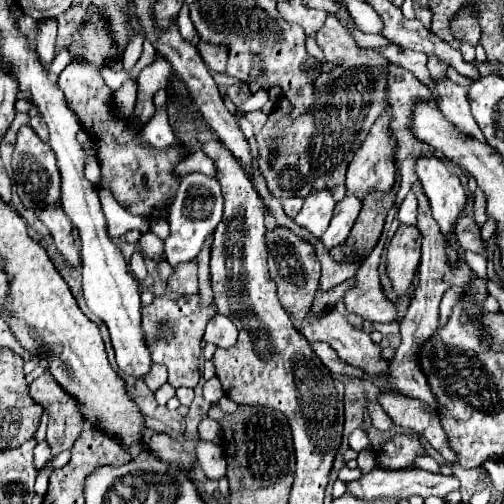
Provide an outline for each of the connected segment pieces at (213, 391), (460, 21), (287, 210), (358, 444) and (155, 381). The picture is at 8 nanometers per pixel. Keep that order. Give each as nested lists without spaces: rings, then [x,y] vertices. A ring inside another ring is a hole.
[[[216,376],[205,382],[203,386],[203,397],[207,402],[217,404],[224,395],[225,392]]]
[[[472,8],[460,10],[460,14],[456,16],[456,20],[450,22],[450,28],[452,28],[456,40],[468,42],[468,44],[472,44],[472,46],[478,46],[480,26],[478,26],[478,20],[476,20],[474,14],[472,14]]]
[[[286,198],[286,200],[282,200],[284,214],[286,214],[286,216],[290,216],[290,218],[294,218],[294,216],[300,212],[302,202],[304,202],[302,198]]]
[[[362,428],[354,430],[354,432],[350,434],[350,438],[348,438],[348,446],[350,446],[352,450],[356,450],[356,452],[366,450],[366,448],[370,446],[370,444],[368,444],[368,436],[366,436],[366,432],[364,432]]]
[[[154,364],[154,366],[150,368],[150,372],[144,376],[144,382],[146,382],[146,386],[148,386],[152,392],[156,392],[160,386],[164,386],[164,384],[168,382],[168,372],[164,370],[164,366]]]

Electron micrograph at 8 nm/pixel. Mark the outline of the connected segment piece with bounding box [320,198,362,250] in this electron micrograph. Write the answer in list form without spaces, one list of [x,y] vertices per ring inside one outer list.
[[[344,198],[342,202],[336,204],[330,226],[320,238],[322,244],[326,246],[326,250],[332,250],[332,248],[342,246],[346,242],[346,238],[350,234],[350,228],[358,218],[360,208],[362,208],[362,202],[358,198]]]

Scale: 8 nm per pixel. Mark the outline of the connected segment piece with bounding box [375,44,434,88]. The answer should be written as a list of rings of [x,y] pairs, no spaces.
[[[386,46],[386,48],[375,48],[384,58],[390,58],[392,64],[400,64],[412,72],[416,72],[416,76],[426,84],[426,86],[434,86],[434,80],[430,78],[430,72],[426,68],[426,54],[424,52],[412,52],[408,48],[400,48],[400,46]]]

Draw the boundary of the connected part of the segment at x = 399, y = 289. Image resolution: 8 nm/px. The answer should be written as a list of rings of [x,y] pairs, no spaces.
[[[400,226],[386,248],[386,272],[398,296],[406,294],[420,262],[420,232],[414,226]]]

